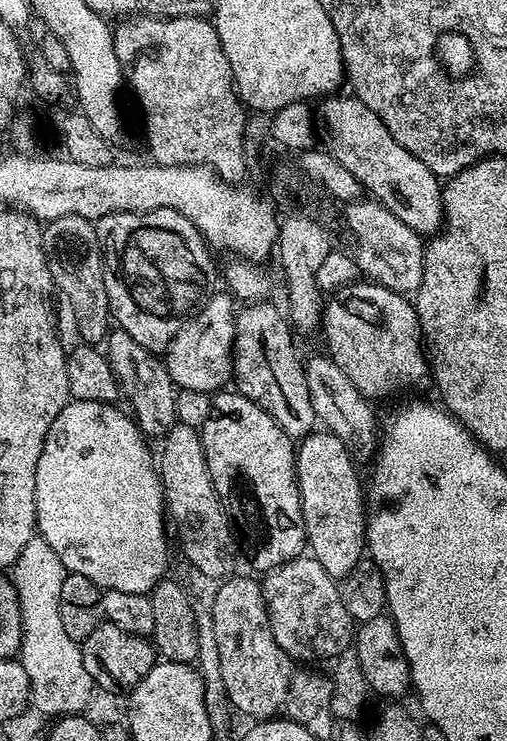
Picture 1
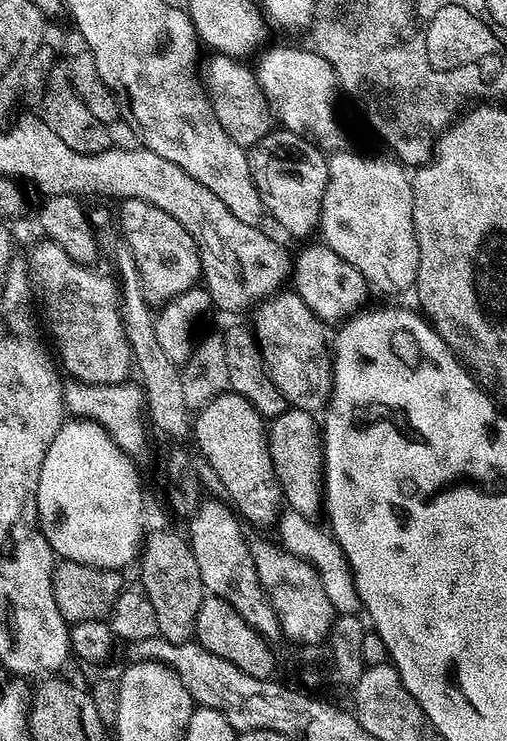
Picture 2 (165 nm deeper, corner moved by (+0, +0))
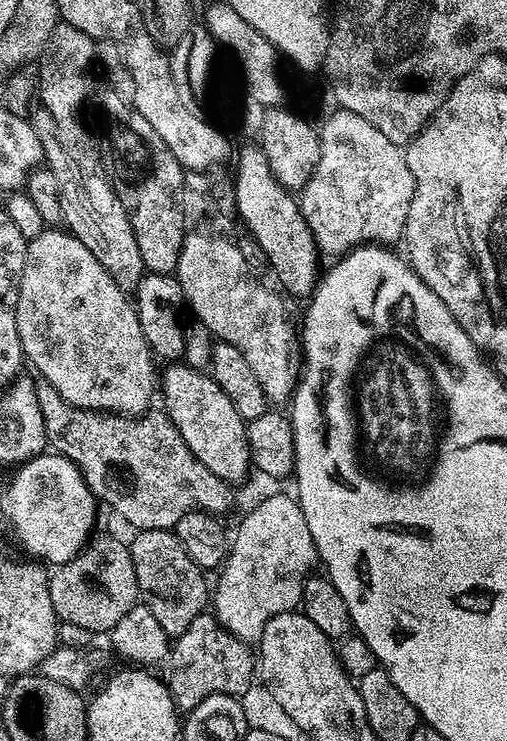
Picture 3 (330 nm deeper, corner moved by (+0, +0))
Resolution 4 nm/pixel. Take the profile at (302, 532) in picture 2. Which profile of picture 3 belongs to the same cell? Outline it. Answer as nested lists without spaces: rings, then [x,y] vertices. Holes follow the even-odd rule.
[[[274,494],[262,502],[258,503],[240,522],[236,534],[232,536],[231,542],[229,543],[228,555],[225,556],[225,561],[221,565],[219,574],[220,580],[212,594],[212,609],[213,615],[219,621],[221,625],[228,632],[232,632],[238,639],[245,642],[259,642],[262,638],[262,630],[266,626],[266,622],[272,617],[276,617],[280,613],[295,611],[300,604],[300,595],[303,593],[303,583],[308,578],[309,574],[315,569],[313,566],[317,565],[319,556],[317,554],[317,548],[314,546],[313,539],[310,538],[310,528],[306,523],[305,515],[302,514],[301,506],[299,501],[293,495],[286,494]]]

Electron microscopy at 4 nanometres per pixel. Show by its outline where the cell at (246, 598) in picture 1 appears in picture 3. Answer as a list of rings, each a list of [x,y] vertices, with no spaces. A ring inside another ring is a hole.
[[[201,614],[198,618],[194,618],[194,622],[186,626],[183,634],[175,637],[166,661],[168,692],[177,709],[184,714],[190,713],[194,710],[194,706],[198,706],[198,702],[202,702],[210,694],[226,694],[240,698],[254,683],[254,652],[248,648],[251,647],[245,641],[238,639],[234,633],[226,631],[214,615]]]

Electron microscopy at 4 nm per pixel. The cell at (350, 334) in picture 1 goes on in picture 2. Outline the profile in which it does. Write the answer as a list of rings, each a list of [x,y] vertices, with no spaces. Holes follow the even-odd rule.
[[[325,242],[308,244],[300,253],[295,253],[292,270],[294,290],[302,298],[302,302],[306,302],[306,306],[310,306],[310,310],[314,310],[314,314],[319,320],[324,321],[325,325],[339,325],[349,316],[356,315],[369,303],[370,285],[366,277],[339,257]]]

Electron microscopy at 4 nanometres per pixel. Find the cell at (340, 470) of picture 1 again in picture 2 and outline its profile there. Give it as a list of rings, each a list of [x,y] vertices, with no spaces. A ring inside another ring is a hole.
[[[288,406],[282,414],[271,417],[267,429],[270,462],[274,462],[283,503],[293,512],[309,518],[318,517],[324,502],[324,446],[317,417],[301,408]]]

